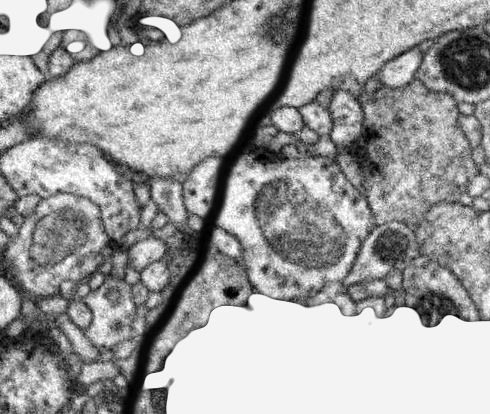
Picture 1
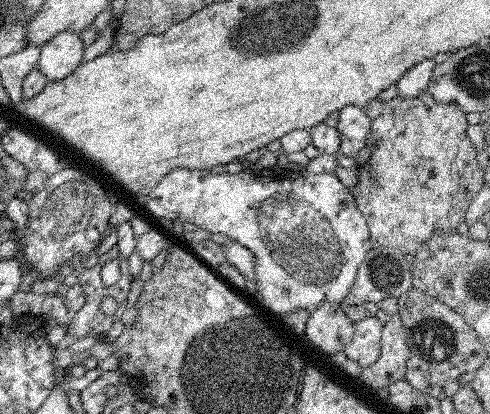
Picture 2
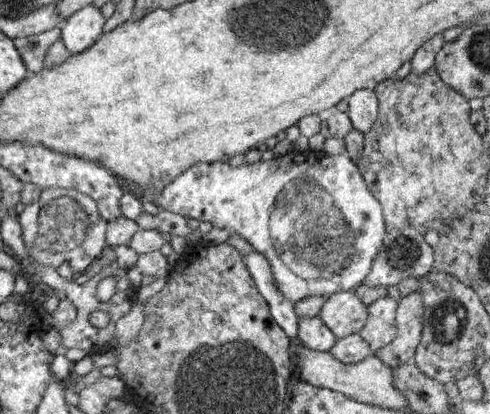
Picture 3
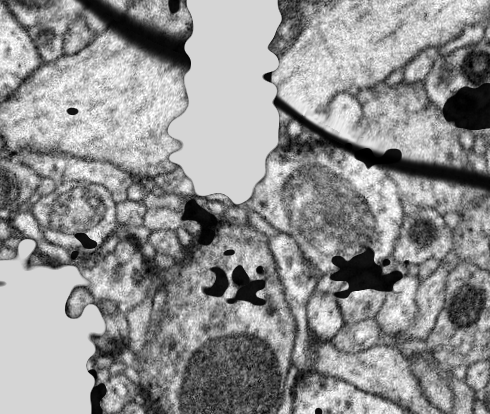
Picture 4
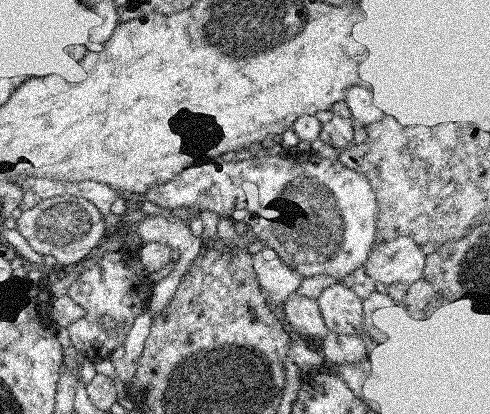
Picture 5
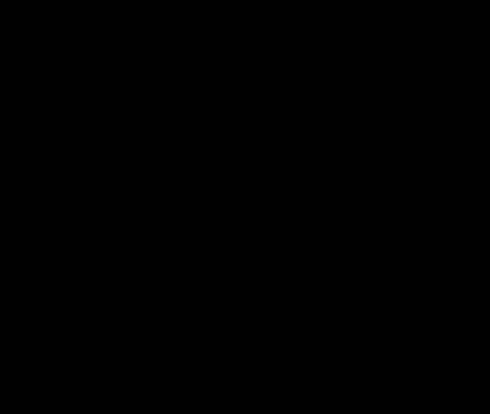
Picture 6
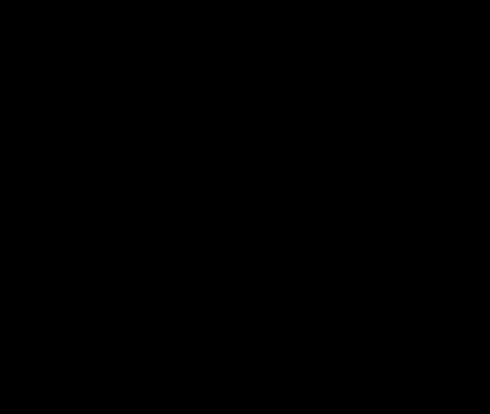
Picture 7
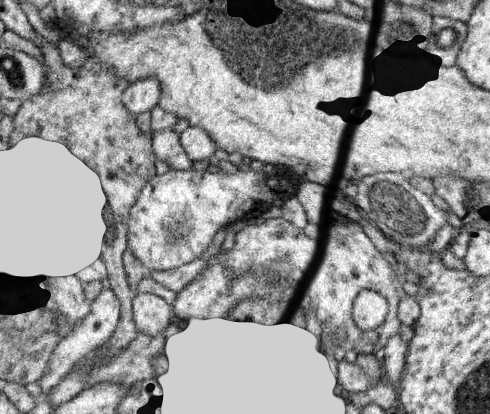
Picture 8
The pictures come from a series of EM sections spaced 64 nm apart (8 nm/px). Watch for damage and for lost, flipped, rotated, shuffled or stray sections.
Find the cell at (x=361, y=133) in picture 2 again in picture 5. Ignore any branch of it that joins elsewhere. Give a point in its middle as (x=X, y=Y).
(x=366, y=106)

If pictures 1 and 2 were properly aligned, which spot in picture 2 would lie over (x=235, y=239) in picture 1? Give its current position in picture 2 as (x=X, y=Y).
(x=237, y=247)

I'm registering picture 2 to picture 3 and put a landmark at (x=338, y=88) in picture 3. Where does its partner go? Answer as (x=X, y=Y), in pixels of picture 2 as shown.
(x=326, y=100)

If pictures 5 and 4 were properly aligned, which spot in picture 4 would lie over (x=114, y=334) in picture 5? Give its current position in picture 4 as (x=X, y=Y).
(x=131, y=326)

